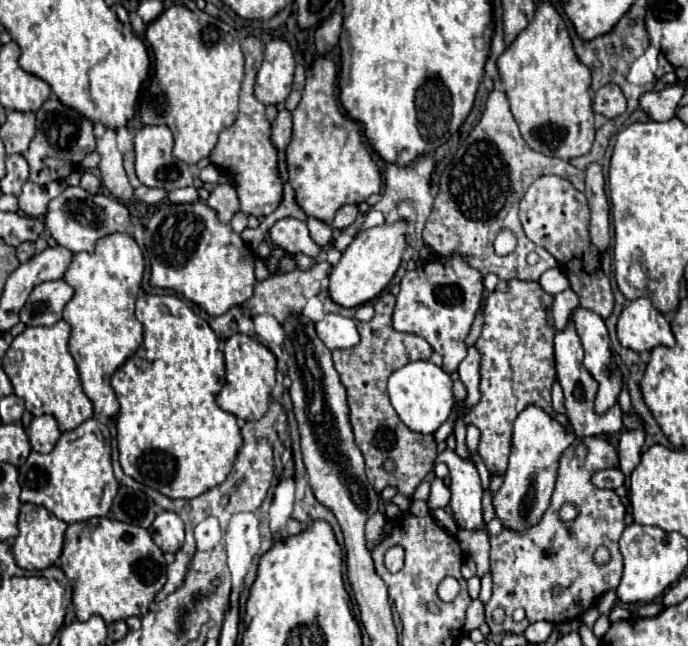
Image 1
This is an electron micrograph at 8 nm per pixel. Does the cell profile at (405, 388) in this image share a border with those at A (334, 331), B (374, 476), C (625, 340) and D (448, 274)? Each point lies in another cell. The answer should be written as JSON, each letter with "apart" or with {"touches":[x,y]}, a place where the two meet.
{"A":"apart","B":{"touches":[393,406]},"C":"apart","D":{"touches":[444,369]}}

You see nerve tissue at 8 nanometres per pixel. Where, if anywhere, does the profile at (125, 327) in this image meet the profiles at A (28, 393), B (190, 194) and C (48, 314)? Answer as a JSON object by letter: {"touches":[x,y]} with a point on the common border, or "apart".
{"A":{"touches":[77,367]},"B":"apart","C":{"touches":[70,298]}}

